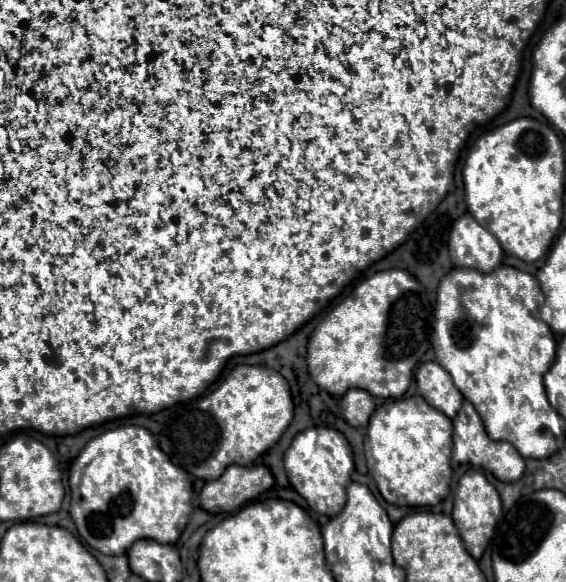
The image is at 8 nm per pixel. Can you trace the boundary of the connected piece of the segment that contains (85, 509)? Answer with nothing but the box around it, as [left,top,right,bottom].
[69,425,193,555]

